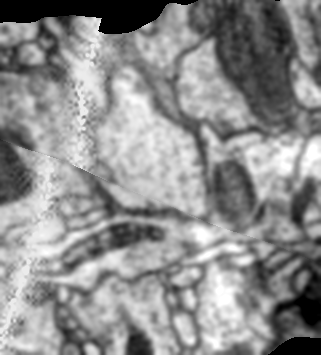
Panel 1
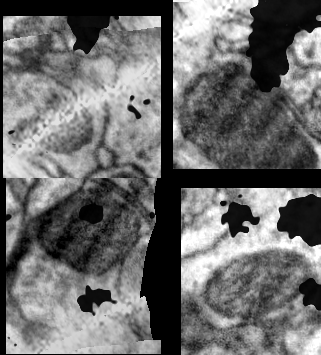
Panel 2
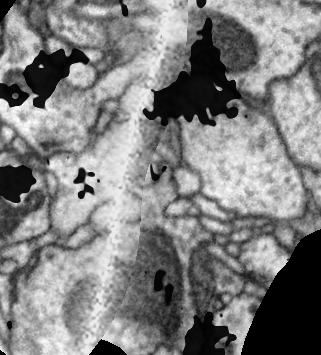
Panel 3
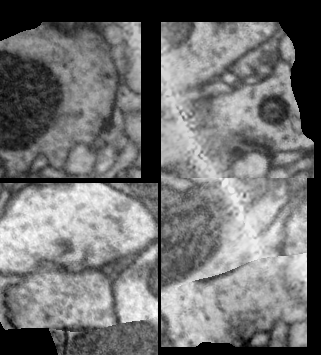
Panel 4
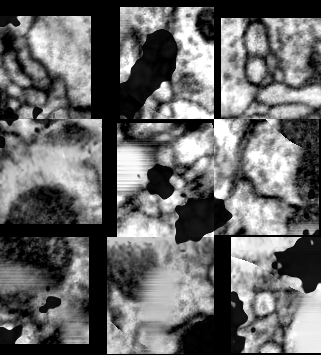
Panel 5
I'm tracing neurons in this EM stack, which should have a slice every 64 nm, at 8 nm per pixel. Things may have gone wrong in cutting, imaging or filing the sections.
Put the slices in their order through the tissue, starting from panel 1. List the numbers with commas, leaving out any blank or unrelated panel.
1, 5, 3, 4, 2

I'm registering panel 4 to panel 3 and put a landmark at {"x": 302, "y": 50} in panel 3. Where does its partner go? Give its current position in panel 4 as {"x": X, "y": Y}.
{"x": 168, "y": 316}

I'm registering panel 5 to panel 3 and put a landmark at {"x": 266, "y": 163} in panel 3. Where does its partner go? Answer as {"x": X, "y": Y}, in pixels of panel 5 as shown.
{"x": 216, "y": 157}

